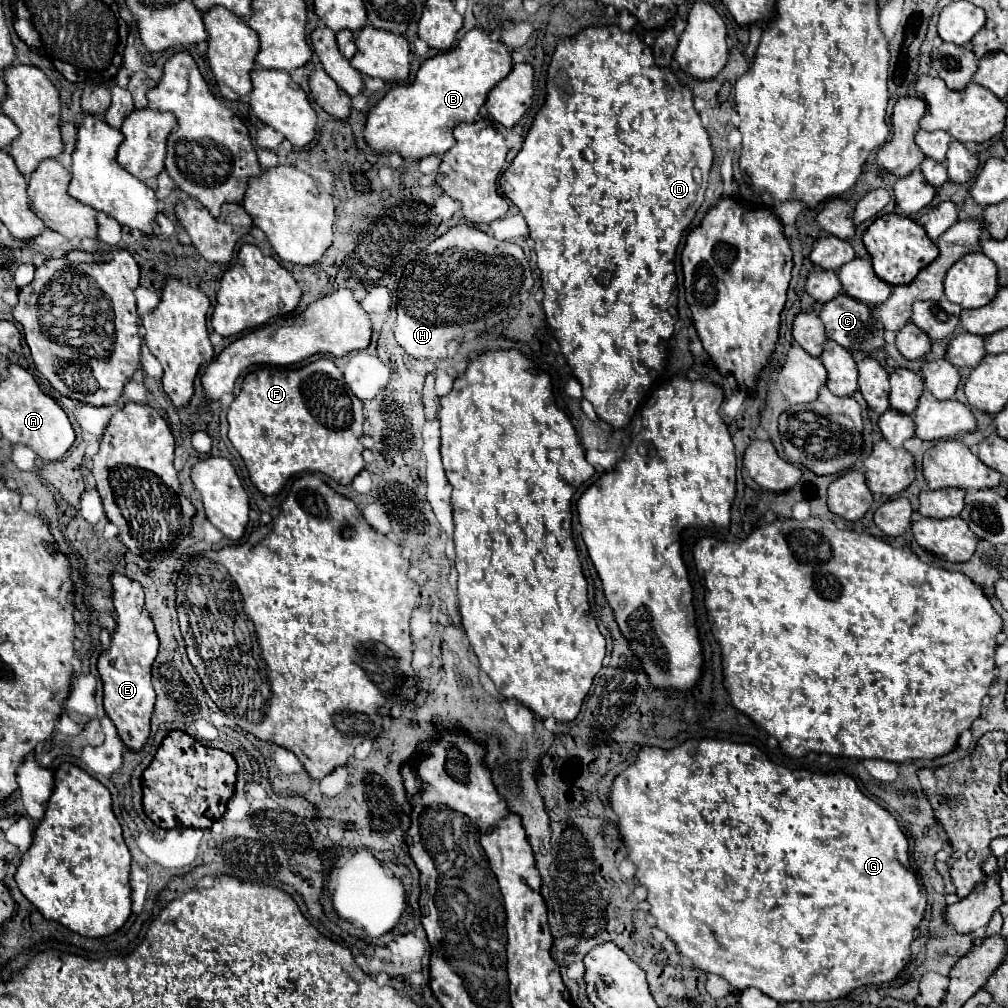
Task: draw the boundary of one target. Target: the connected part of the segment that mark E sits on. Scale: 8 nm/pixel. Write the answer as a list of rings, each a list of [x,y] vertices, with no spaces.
[[[113,574],[113,604],[117,612],[117,630],[111,638],[109,652],[99,658],[99,674],[103,680],[105,712],[113,720],[119,738],[131,752],[139,752],[151,732],[151,714],[155,706],[155,692],[151,686],[151,664],[157,658],[159,640],[153,622],[143,606],[143,590],[139,582],[129,580],[123,574]]]

